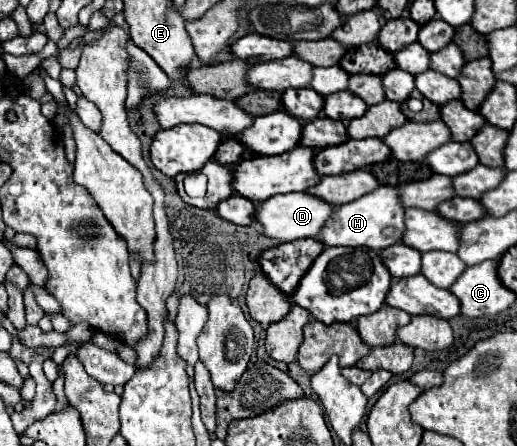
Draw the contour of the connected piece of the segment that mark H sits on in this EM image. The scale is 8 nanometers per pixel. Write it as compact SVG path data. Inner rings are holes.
M380 185L378 189L374 189L372 193L352 201L352 203L344 203L340 205L334 215L330 217L330 221L324 225L322 233L320 233L320 241L328 247L332 245L344 245L344 247L350 247L350 245L366 245L370 249L376 249L376 251L382 251L394 243L400 243L402 241L402 235L406 231L406 225L404 225L404 205L400 201L400 193L398 193L398 187L392 187L392 185ZM384 227L396 227L396 233L390 235L390 237L384 237L382 235L382 229Z

